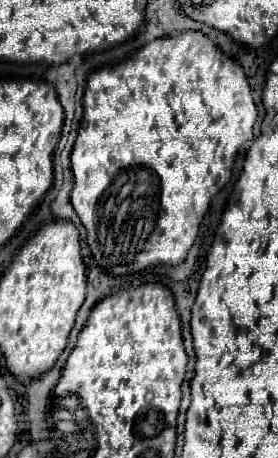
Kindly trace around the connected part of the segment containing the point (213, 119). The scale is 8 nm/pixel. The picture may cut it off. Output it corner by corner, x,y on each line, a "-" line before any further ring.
186,31
182,35
168,35
166,39
156,39
154,43
146,43
142,49
134,52
132,57
116,63
116,65
106,65
94,73
90,73
86,81
86,91
84,91
84,115
80,121
78,137
74,143
74,149
70,153
70,163
72,163
72,175
74,175
74,189
70,193
70,201
74,211
78,213
82,225
88,231
88,247
92,251
94,261
108,271
110,275
126,275
134,273
138,269
150,267
150,265
178,265
186,259
188,249
192,247
200,221
204,213
210,207
210,199
230,181
232,175
232,165
238,149
254,137
254,123
258,119
256,105
250,97
250,85
246,81
244,69
222,49
214,39
208,35
202,35
200,31

